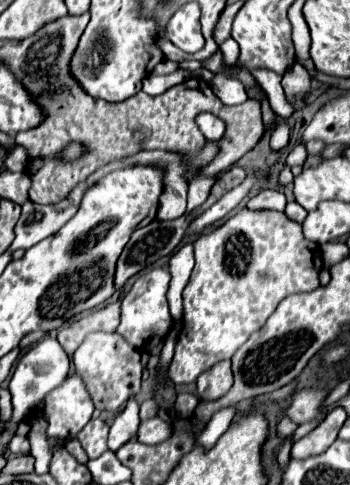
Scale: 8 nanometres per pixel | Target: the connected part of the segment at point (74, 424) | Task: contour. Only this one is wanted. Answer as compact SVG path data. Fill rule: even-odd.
M72 372L66 376L66 380L56 388L52 390L32 412L30 416L26 418L26 422L32 426L34 420L38 418L46 418L46 438L54 438L54 440L60 440L60 442L70 442L76 438L76 434L90 422L92 418L92 412L94 412L94 404L92 404L92 398L86 390L86 384L84 380Z

